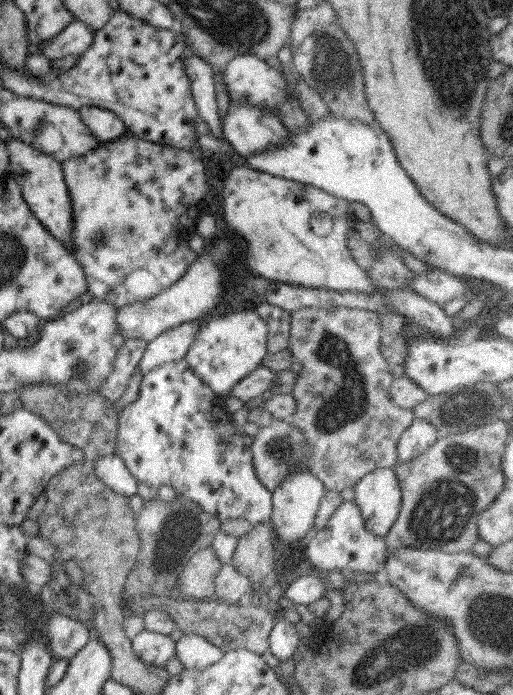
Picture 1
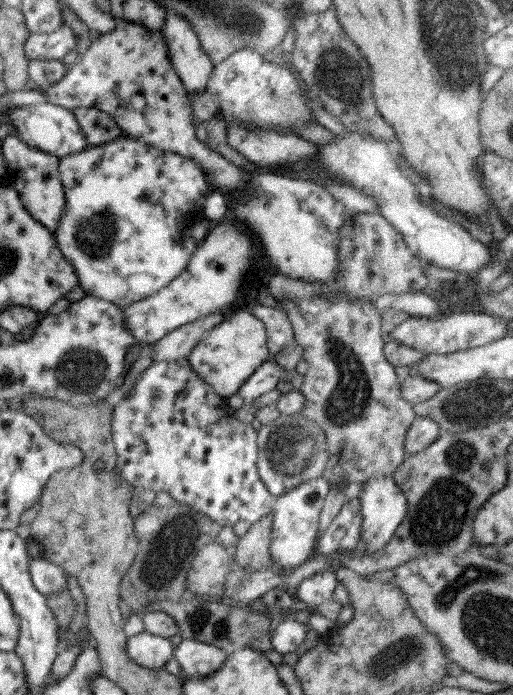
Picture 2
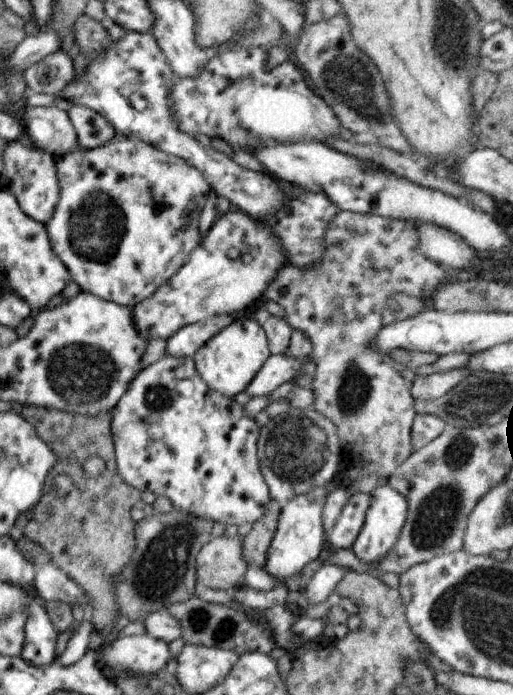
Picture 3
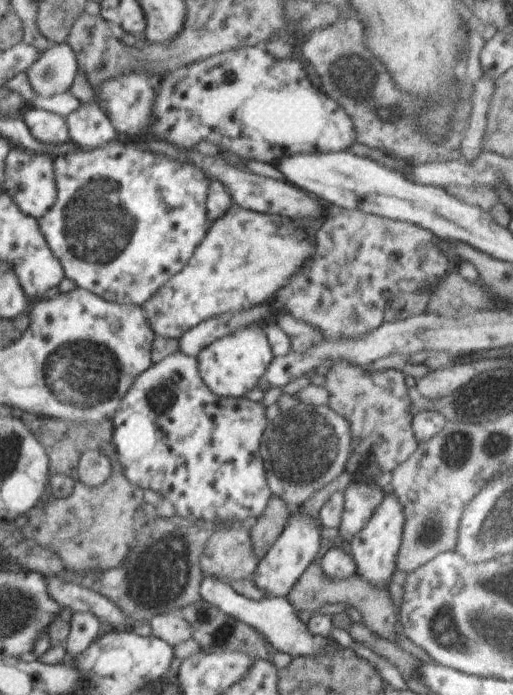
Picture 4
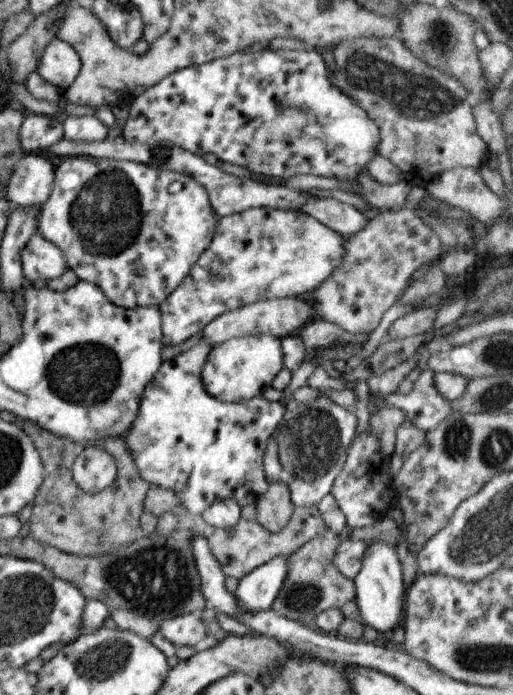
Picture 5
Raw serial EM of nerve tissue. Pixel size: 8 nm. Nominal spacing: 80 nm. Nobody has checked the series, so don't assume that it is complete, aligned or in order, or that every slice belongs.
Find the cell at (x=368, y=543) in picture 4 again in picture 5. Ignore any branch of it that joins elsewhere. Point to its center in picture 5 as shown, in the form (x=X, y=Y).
(x=381, y=594)

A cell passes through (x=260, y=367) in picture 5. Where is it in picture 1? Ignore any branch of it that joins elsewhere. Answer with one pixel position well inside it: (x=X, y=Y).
(x=228, y=349)

